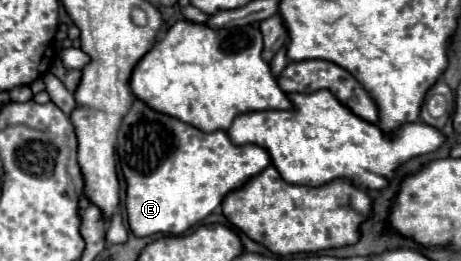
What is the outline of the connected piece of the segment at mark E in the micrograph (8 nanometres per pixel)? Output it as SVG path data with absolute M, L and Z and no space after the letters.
M134 101L128 115L122 121L118 131L118 157L120 167L126 177L126 209L128 225L136 237L148 237L154 233L180 235L204 217L208 217L224 199L224 195L236 187L242 187L250 177L258 175L264 167L270 165L270 155L258 145L234 145L226 131L204 133L196 127L190 127L178 119L170 119L164 113L158 113L146 107L142 101Z

